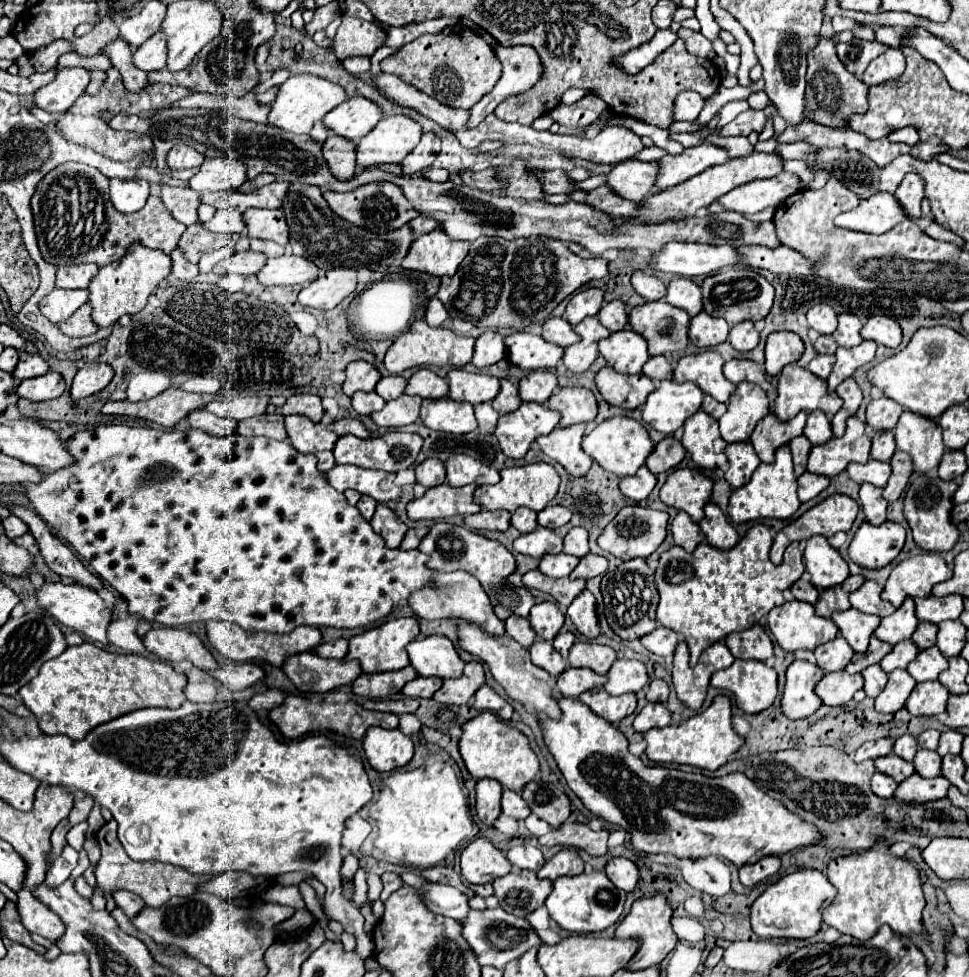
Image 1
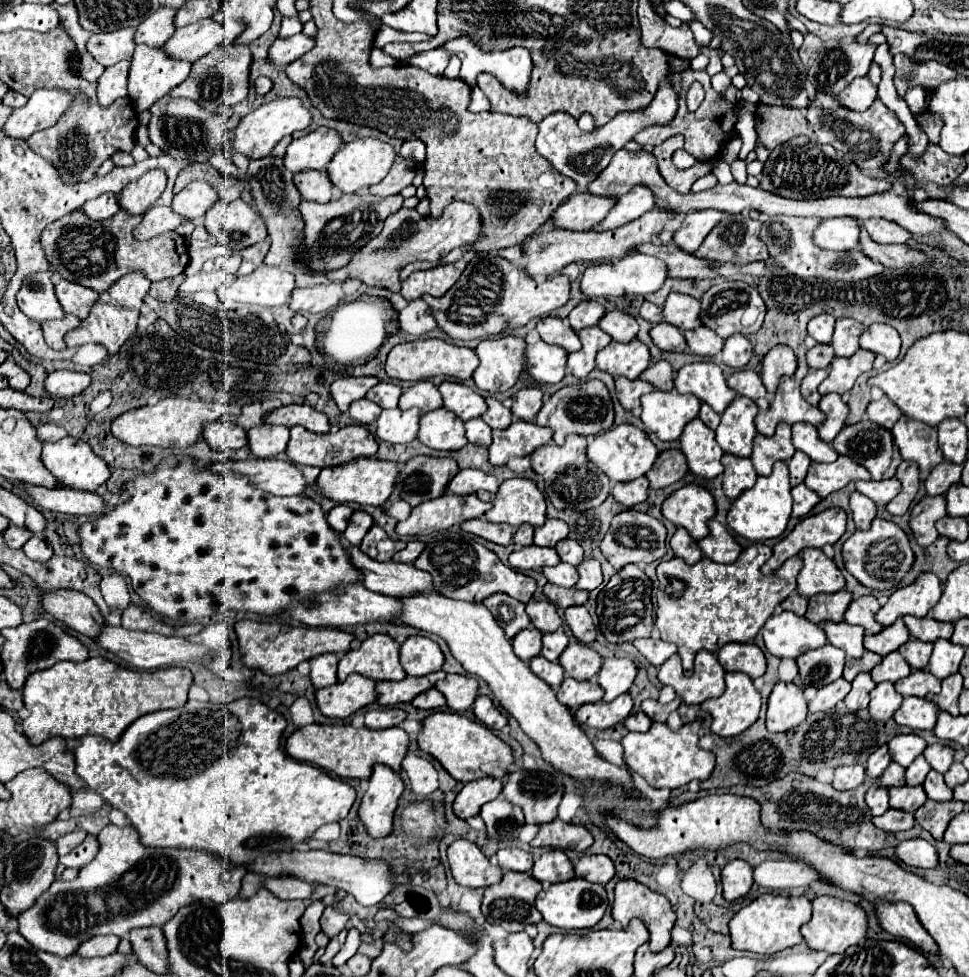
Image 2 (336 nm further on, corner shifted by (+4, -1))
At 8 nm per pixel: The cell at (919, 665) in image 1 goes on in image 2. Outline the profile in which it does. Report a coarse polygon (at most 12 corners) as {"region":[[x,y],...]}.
{"region":[[927,670],[911,672],[895,690],[903,696],[937,694],[941,682]]}

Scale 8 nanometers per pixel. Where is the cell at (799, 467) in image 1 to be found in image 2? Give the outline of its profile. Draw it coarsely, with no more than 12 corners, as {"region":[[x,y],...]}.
{"region":[[795,452],[787,462],[791,486],[805,480],[811,464],[809,456]]}

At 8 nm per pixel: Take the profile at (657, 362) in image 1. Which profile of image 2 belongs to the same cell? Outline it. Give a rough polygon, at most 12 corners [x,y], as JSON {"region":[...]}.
{"region":[[657,362],[641,372],[639,380],[657,390],[673,390],[673,368]]}

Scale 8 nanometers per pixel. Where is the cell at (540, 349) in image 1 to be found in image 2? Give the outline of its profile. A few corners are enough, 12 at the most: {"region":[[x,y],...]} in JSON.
{"region":[[537,342],[527,346],[527,372],[545,384],[563,380],[567,352]]}

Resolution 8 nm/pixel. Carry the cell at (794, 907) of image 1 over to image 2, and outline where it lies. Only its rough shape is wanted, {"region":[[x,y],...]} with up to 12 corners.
{"region":[[761,894],[729,922],[733,948],[801,944],[805,896]]}

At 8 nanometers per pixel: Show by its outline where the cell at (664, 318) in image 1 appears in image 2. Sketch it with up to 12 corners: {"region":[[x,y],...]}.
{"region":[[667,322],[651,328],[661,350],[685,352],[683,332]]}

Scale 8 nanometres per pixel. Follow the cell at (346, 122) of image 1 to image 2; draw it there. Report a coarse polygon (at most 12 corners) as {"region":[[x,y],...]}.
{"region":[[317,128],[289,144],[283,166],[323,172],[341,144]]}

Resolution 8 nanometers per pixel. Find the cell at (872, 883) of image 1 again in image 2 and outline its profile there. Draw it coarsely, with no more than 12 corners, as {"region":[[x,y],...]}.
{"region":[[831,896],[801,928],[811,950],[843,954],[865,940],[867,916]]}

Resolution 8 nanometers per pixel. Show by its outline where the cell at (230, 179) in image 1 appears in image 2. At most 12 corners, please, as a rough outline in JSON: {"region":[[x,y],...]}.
{"region":[[191,182],[175,194],[171,210],[201,218],[219,200],[207,182]]}

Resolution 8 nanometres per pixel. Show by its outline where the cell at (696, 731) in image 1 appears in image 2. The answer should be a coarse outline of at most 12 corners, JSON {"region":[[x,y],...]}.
{"region":[[701,722],[621,738],[623,760],[653,788],[707,780]]}

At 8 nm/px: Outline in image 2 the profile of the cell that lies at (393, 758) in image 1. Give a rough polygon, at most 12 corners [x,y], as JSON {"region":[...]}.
{"region":[[375,766],[359,820],[371,838],[393,832],[403,780]]}

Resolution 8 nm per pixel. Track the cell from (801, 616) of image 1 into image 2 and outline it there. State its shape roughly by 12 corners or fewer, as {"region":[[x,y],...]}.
{"region":[[793,612],[763,628],[769,654],[797,658],[827,644],[821,626]]}

